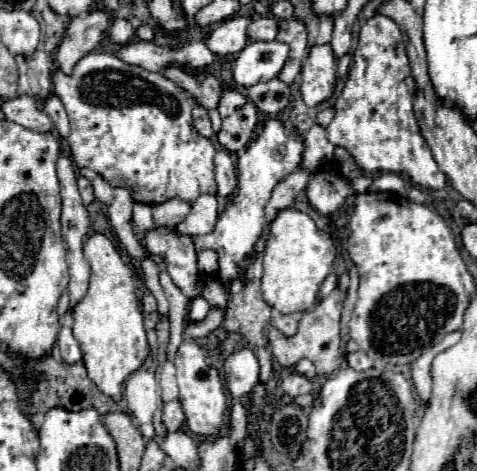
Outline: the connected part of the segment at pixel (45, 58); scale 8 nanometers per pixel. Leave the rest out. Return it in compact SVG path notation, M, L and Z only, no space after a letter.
M36 51L30 61L24 57L16 59L18 63L18 95L30 95L34 99L48 99L52 91L52 73L54 63L44 51Z

